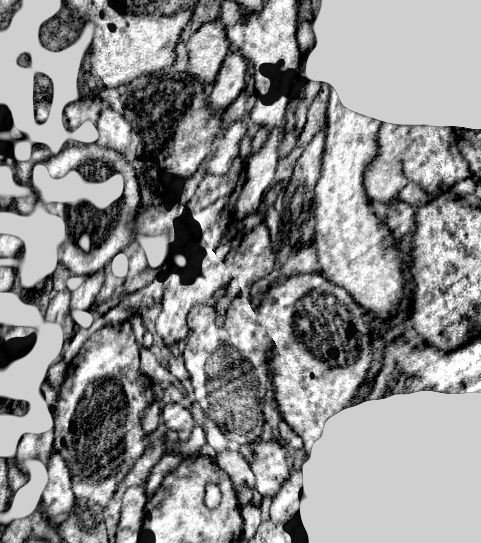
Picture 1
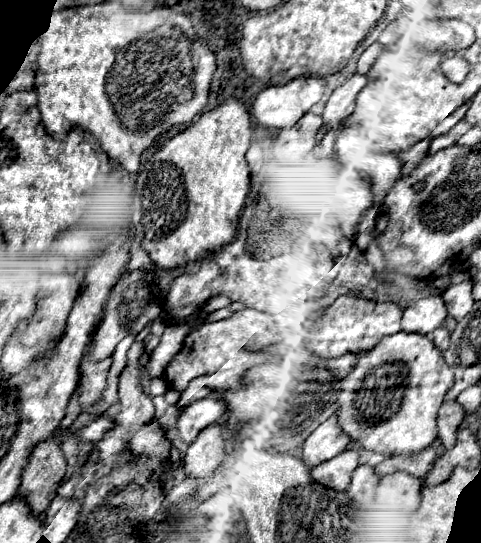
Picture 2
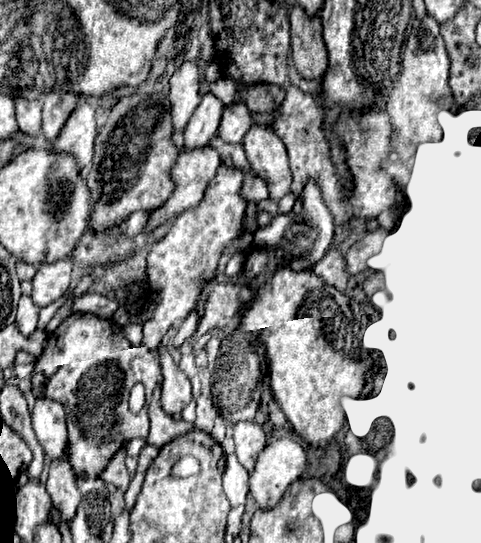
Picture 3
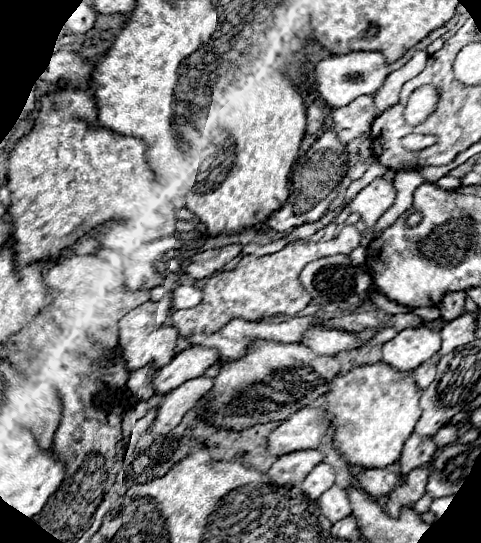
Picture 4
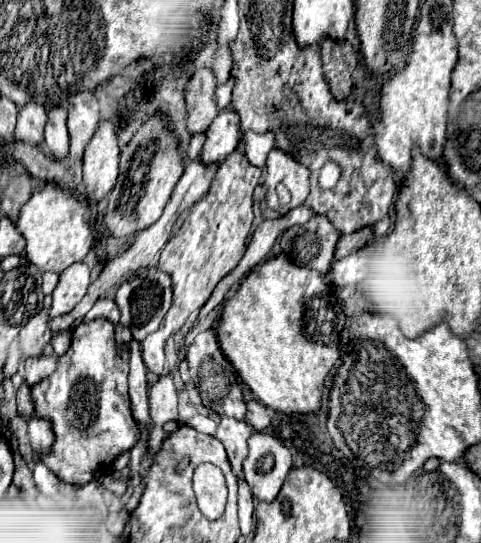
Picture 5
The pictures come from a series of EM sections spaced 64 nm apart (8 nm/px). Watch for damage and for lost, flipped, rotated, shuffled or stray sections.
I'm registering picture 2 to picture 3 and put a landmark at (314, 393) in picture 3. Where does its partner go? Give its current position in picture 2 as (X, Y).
(216, 161)

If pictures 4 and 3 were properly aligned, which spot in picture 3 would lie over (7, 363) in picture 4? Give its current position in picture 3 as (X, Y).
(366, 86)

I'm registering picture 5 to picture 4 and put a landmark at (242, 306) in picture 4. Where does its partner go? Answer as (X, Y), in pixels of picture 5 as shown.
(213, 215)

